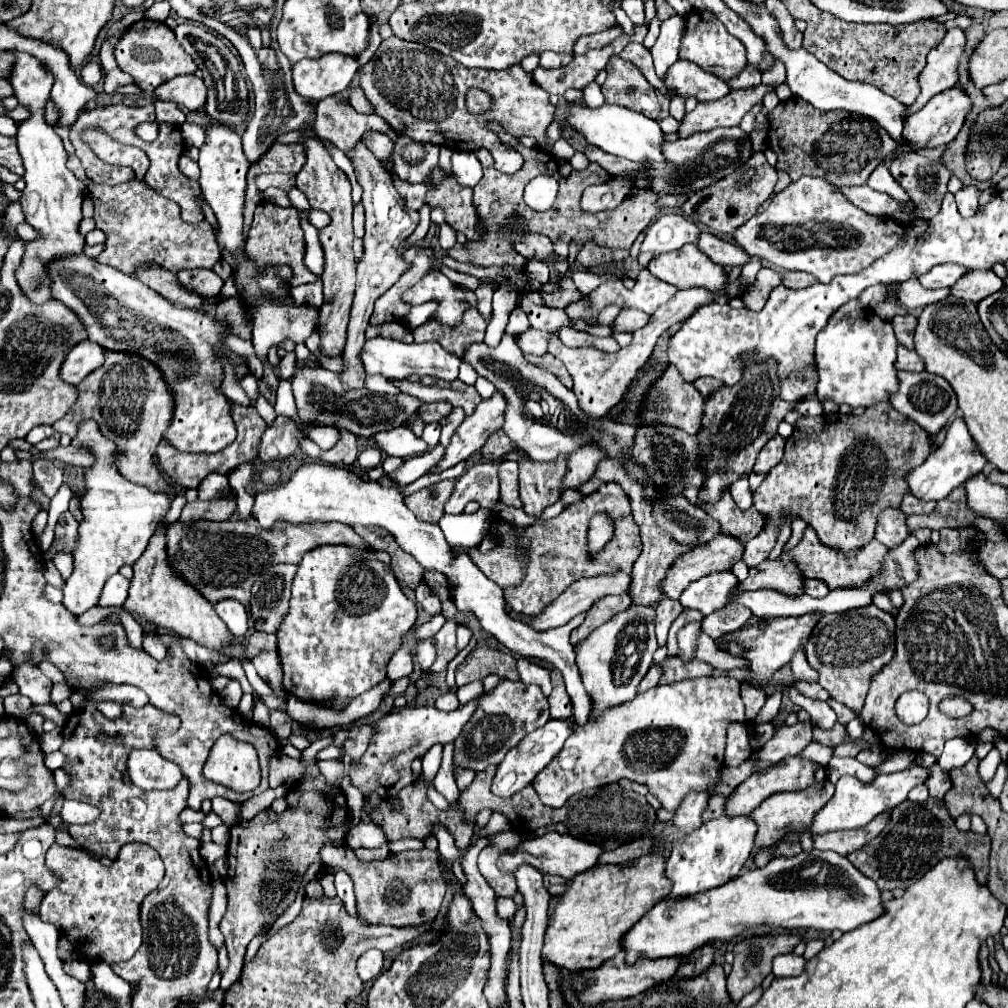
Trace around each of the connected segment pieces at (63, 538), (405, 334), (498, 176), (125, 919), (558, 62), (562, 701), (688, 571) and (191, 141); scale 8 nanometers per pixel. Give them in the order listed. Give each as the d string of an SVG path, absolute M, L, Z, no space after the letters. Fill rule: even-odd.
M64 512L56 524L58 550L72 552L76 546L76 534L78 534L78 520L70 512Z
M384 322L384 324L378 324L378 326L368 326L366 330L366 336L372 338L372 336L388 336L388 338L394 338L394 340L400 340L400 342L412 342L412 332L408 328L404 328L400 322Z
M518 138L512 140L512 148L516 148L522 156L524 156L524 168L512 176L502 174L494 168L494 160L488 154L488 150L480 148L476 150L476 158L482 162L484 168L484 176L482 180L474 186L474 206L476 212L480 216L480 222L484 222L486 226L486 234L482 236L482 240L478 242L468 242L468 244L454 244L452 256L458 262L470 262L470 264L480 264L480 266L504 266L504 264L514 264L518 268L522 268L526 264L526 258L520 256L514 250L514 240L522 238L528 232L538 232L548 236L552 242L588 242L590 238L596 240L596 244L600 246L608 246L608 248L630 248L632 242L638 238L638 234L652 224L652 220L656 220L660 216L660 210L656 208L656 200L658 196L650 190L640 190L634 198L626 200L624 204L620 204L616 210L608 210L608 212L598 212L598 214L586 214L580 208L580 196L584 192L586 186L592 184L604 184L610 176L604 168L600 168L598 164L590 162L586 170L574 170L568 178L562 178L558 174L558 166L552 154L540 150L540 148L526 148L518 142ZM540 174L550 174L560 182L560 190L556 196L556 202L550 210L546 212L536 212L532 208L526 206L526 202L522 200L522 192L524 186L540 176ZM500 244L500 246L498 246ZM500 252L500 254L498 254ZM500 258L500 262L498 262Z
M126 844L112 866L90 858L82 850L50 846L46 866L60 880L42 900L42 920L54 924L64 938L74 942L78 952L92 962L122 962L130 960L142 944L142 928L138 910L142 900L158 888L164 876L162 858L146 844Z
M544 52L540 56L540 66L542 68L560 68L560 66L568 66L572 62L572 54L558 54L558 52Z
M552 670L552 684L554 684L554 690L548 696L550 718L566 720L566 718L572 716L572 704L570 704L570 698L566 694L566 688L564 688L562 674L558 674L558 670Z
M716 536L714 540L696 546L694 550L678 558L668 570L668 576L662 582L664 596L676 600L690 582L712 572L730 570L732 564L742 558L742 554L742 542L736 542L736 538L730 536Z
M184 124L180 130L182 130L182 136L184 136L186 146L200 148L204 144L204 138L206 138L206 130L204 128L194 126L194 124Z

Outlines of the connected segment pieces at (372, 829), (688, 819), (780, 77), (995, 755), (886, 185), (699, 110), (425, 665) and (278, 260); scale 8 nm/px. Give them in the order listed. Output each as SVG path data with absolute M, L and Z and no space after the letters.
M361 821L351 828L345 841L352 850L358 847L377 848L388 843L388 839L380 827L371 825L368 821Z
M686 794L686 800L682 808L674 810L674 814L668 814L668 810L658 810L658 820L660 822L672 822L678 826L684 834L690 834L694 828L702 826L702 810L708 804L708 794Z
M775 59L773 66L762 74L761 83L777 87L786 80L786 69L780 60Z
M992 748L988 752L988 756L984 760L980 760L980 780L984 784L988 784L994 778L998 764L1000 764L1000 752L996 748Z
M882 164L878 166L878 170L874 170L868 178L868 186L872 190L878 190L878 192L884 192L888 196L892 196L894 200L898 202L908 202L908 194L902 190L902 186L892 178L892 174L888 172L888 168Z
M758 86L754 90L732 90L722 100L700 102L692 112L686 112L680 120L678 136L686 138L694 132L708 132L714 128L738 126L742 116L750 112L750 108L762 100L766 92L774 92L774 88Z
M422 640L416 648L416 662L420 664L420 668L424 672L430 670L430 666L436 660L436 648L434 648L434 640Z
M270 202L258 204L250 234L248 234L248 242L246 242L246 252L254 262L258 262L260 270L268 266L280 266L280 264L290 266L292 270L290 286L302 286L316 280L314 274L310 274L310 270L302 262L304 260L304 232L300 228L298 210L294 208L280 208Z

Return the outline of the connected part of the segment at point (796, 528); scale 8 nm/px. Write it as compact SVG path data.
M796 518L794 522L792 522L792 538L788 540L788 544L784 546L784 548L790 548L790 546L796 546L798 542L800 542L800 538L802 538L802 534L804 534L804 530L806 530L806 522L802 520L802 518Z

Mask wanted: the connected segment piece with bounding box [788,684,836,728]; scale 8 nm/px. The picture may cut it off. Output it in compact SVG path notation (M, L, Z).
M790 684L790 688L788 688L788 696L790 696L792 704L804 708L804 710L812 716L812 722L814 722L816 726L830 728L830 726L836 722L836 716L828 714L828 704L826 704L826 702L822 702L822 700L812 700L812 698L804 696L802 692L798 692L798 690L794 688L794 684Z

